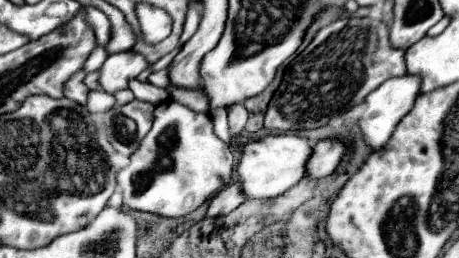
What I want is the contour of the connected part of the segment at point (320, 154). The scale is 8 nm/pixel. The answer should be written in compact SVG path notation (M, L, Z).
M332 137L332 139L322 139L314 145L314 153L308 161L308 177L320 179L320 177L328 177L334 173L334 169L338 167L342 155L344 155L346 147L340 139Z

